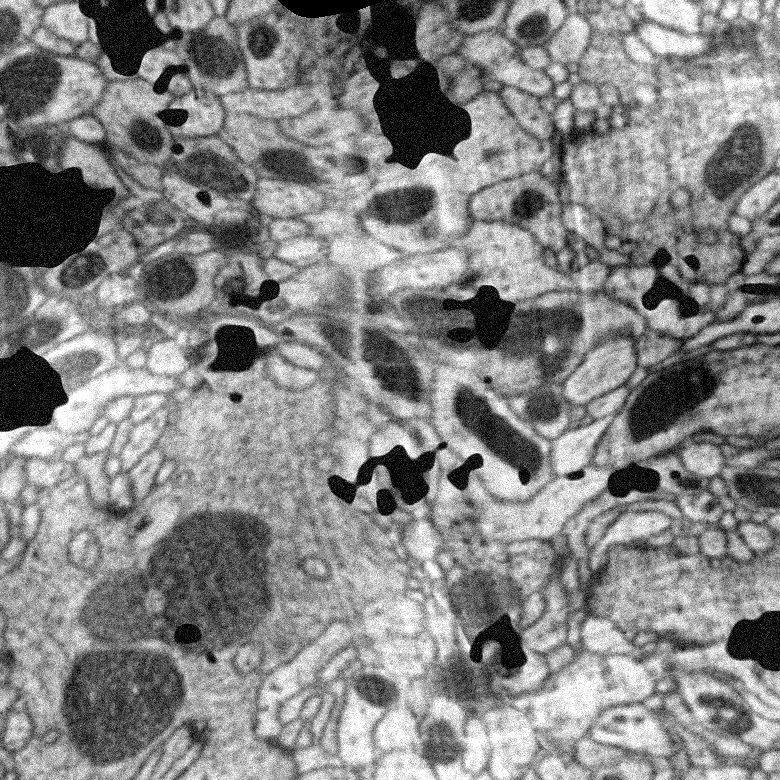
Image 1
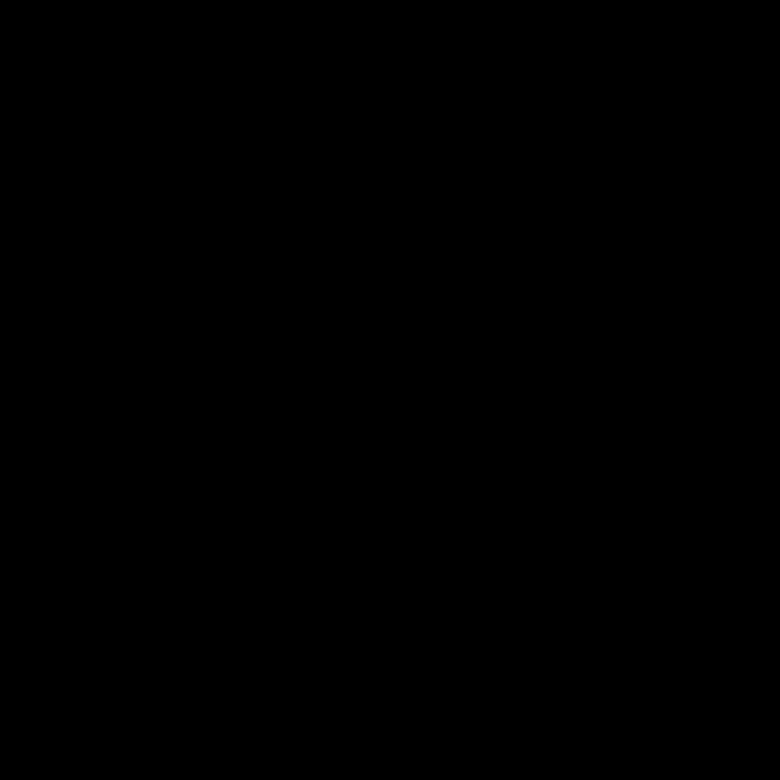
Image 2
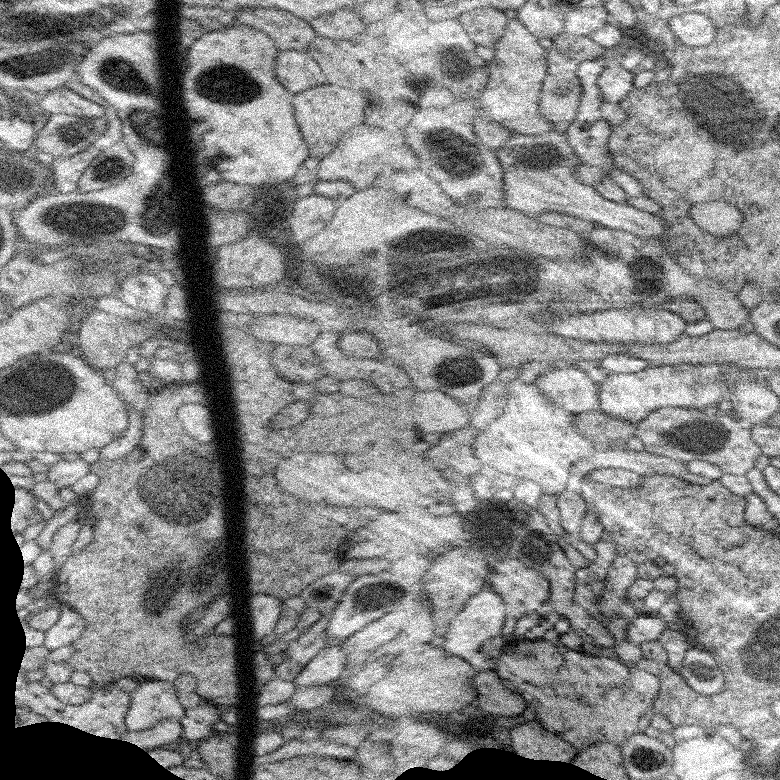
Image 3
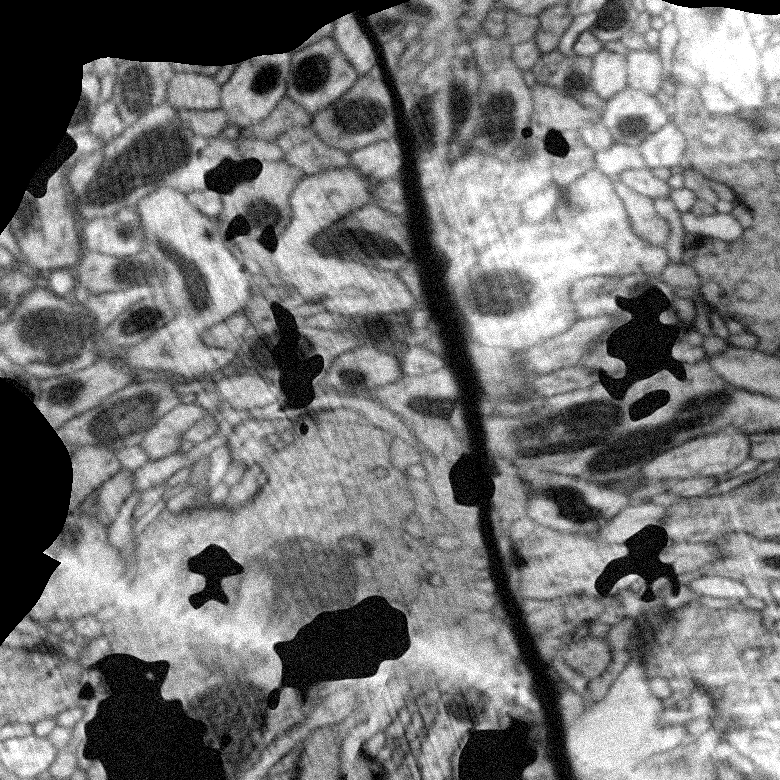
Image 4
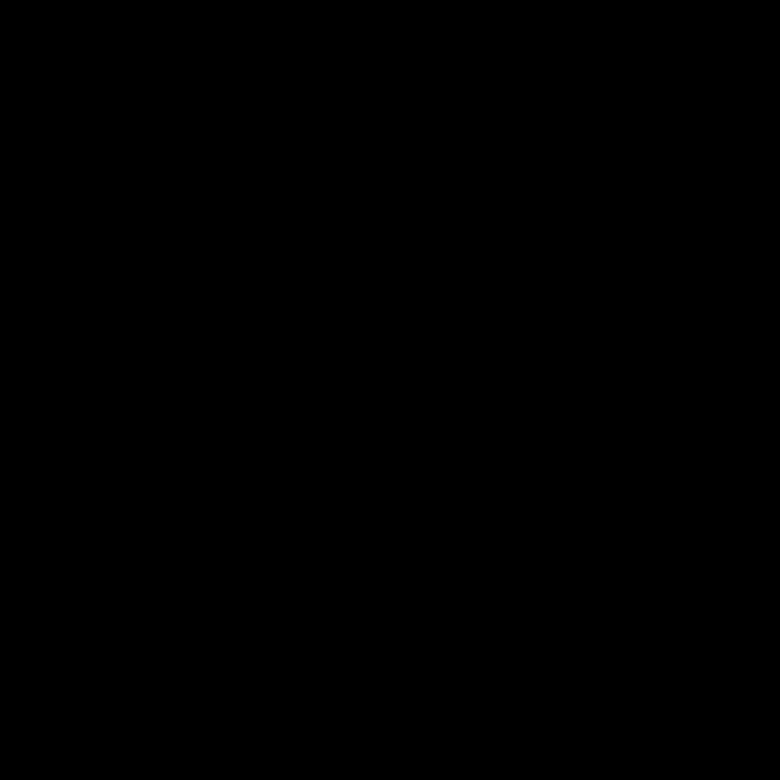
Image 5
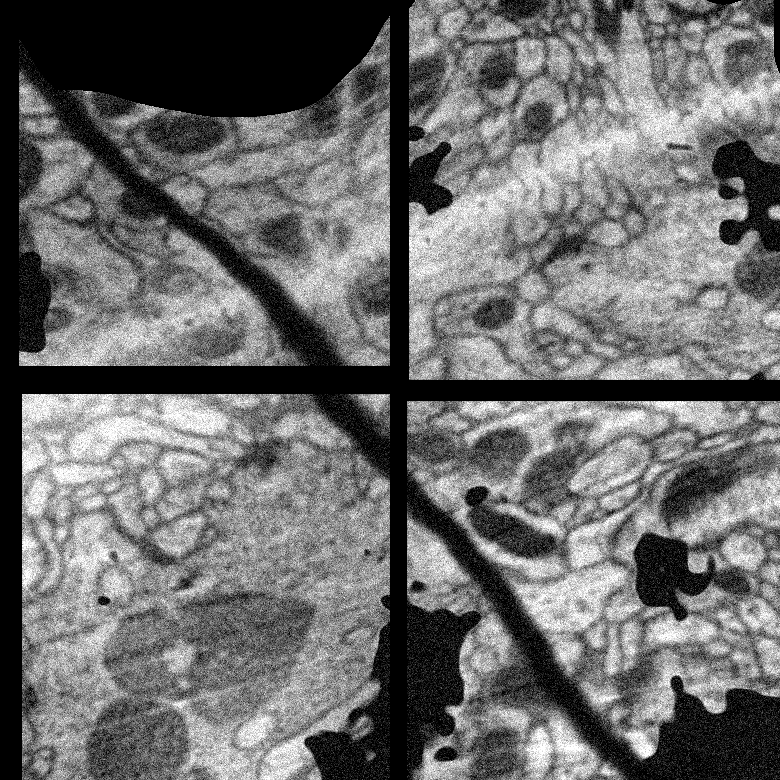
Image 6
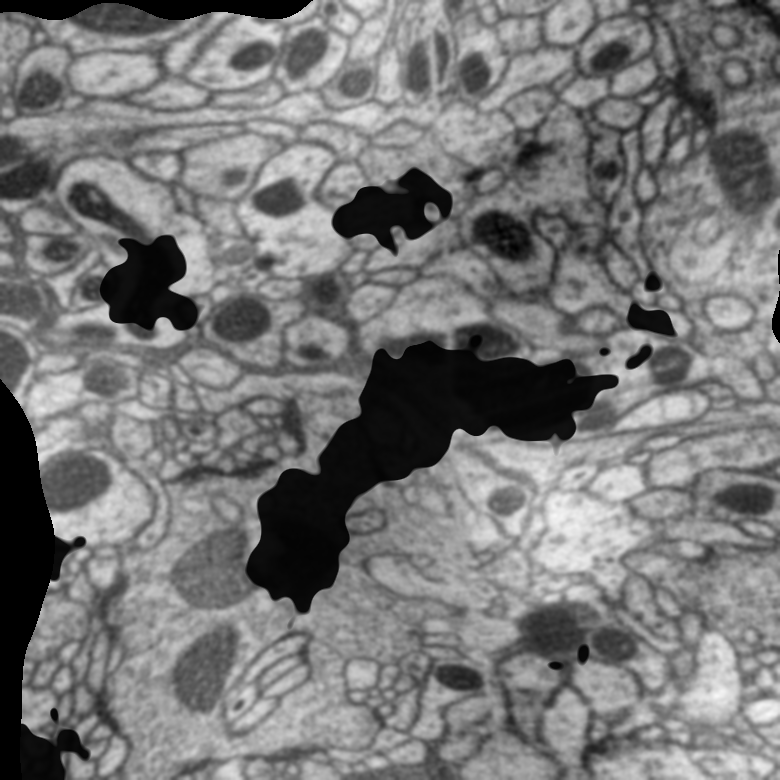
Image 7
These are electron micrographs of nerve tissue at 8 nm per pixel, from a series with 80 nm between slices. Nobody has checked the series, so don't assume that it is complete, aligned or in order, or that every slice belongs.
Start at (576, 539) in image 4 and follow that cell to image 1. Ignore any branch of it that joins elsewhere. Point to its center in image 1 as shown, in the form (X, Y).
(548, 514)

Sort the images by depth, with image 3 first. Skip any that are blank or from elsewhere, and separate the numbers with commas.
3, 7, 4, 6, 1

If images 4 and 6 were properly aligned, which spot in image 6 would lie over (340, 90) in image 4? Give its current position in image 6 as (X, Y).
(157, 115)

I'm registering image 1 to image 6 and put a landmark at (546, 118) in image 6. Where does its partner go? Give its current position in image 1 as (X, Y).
(541, 27)

